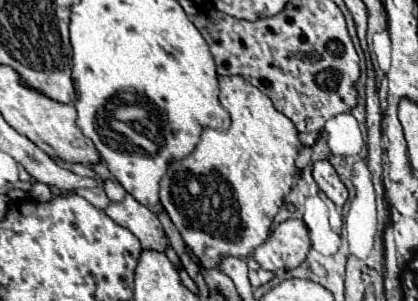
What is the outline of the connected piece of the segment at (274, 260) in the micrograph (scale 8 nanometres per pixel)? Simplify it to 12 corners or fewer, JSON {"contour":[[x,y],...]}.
{"contour":[[285,220],[253,250],[263,270],[305,262],[311,240],[301,220]]}

